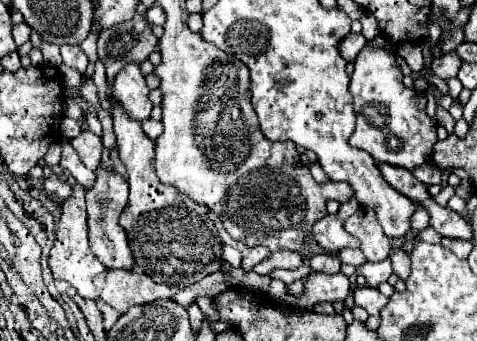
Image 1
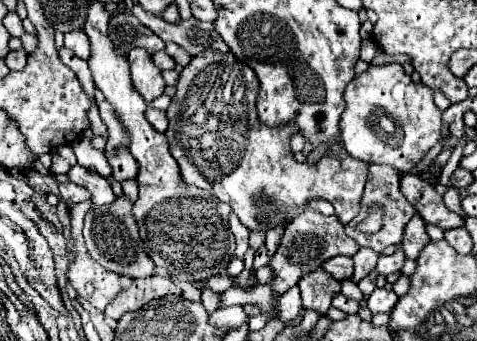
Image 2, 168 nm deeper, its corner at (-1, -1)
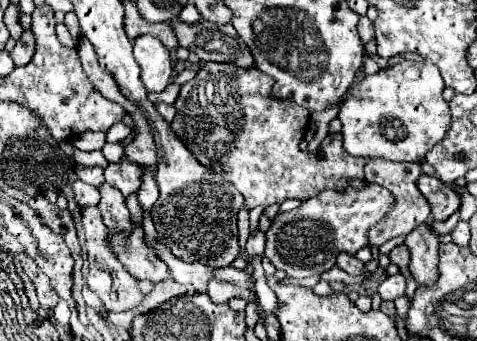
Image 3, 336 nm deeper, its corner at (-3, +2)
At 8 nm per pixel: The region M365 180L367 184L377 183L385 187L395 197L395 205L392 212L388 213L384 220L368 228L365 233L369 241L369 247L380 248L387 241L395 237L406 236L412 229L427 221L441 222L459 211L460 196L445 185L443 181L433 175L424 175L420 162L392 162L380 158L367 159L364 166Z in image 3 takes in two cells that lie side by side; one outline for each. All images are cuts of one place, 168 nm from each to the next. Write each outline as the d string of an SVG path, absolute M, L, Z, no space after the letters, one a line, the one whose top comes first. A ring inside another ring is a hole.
M373 157L372 159L367 159L364 171L367 184L377 183L388 189L395 197L395 205L392 208L392 212L388 213L384 220L380 220L372 228L368 228L368 231L365 233L369 241L369 247L380 248L387 241L391 241L395 237L406 236L416 226L430 221L430 206L422 193L418 191L416 185L416 180L420 177L420 174L423 174L420 162L392 162Z
M420 174L416 185L430 206L430 222L444 221L459 211L459 194L436 176Z

